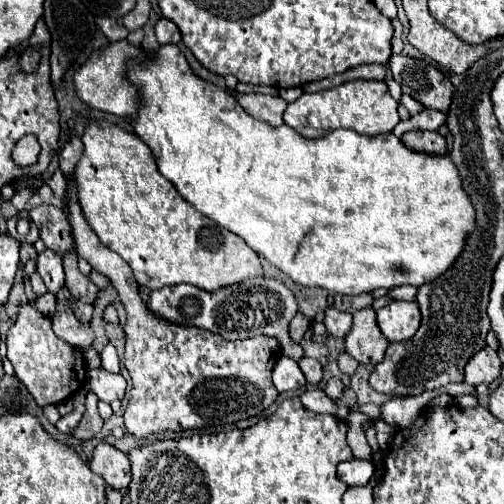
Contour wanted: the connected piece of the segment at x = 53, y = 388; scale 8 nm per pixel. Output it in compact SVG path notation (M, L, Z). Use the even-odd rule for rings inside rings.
M22 304L18 308L16 322L6 334L8 354L6 358L14 366L16 378L26 386L26 390L34 396L38 406L60 404L68 400L76 390L80 390L86 382L86 360L80 348L60 340L52 330L52 318L38 312L32 304Z

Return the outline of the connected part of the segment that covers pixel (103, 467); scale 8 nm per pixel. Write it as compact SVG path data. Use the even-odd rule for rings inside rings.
M100 442L94 448L92 460L90 460L90 470L94 474L102 474L104 482L116 490L126 490L126 486L130 482L128 456L108 442Z

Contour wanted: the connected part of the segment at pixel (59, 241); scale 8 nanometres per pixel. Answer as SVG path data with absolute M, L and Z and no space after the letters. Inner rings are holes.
M40 204L30 212L30 218L38 226L46 248L58 250L62 256L72 248L72 230L62 208Z

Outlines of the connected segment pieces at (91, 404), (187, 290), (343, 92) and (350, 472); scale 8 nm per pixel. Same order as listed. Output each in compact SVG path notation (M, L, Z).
M88 394L88 398L86 398L86 412L84 412L82 420L78 422L78 426L74 428L74 432L72 432L74 438L78 438L78 440L92 440L102 430L104 420L100 418L96 404L98 404L98 396L96 394Z
M256 276L248 278L240 284L224 286L216 292L206 292L192 284L178 284L178 286L164 286L162 290L154 290L150 294L148 306L154 314L164 316L170 322L182 326L198 326L206 328L214 334L224 336L226 340L244 340L250 336L274 336L278 338L282 352L294 360L304 358L304 348L294 346L288 336L288 324L298 312L298 304L294 292L288 290L280 280L270 276Z
M354 80L340 86L334 86L324 92L304 92L298 100L288 104L284 112L284 122L302 132L306 138L322 138L336 128L352 128L366 136L388 134L400 122L398 118L398 102L390 96L386 82L380 80Z
M348 460L338 464L338 478L344 480L348 486L364 486L374 474L374 464L366 460Z

